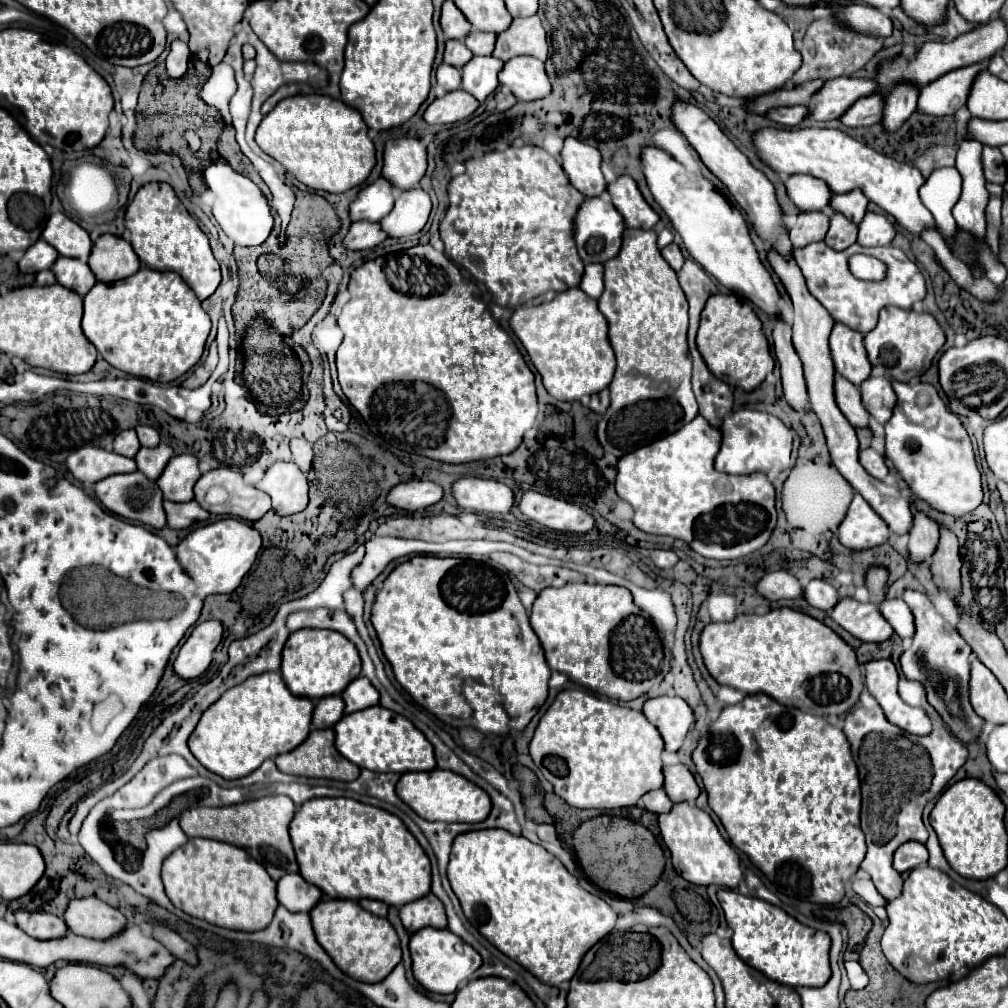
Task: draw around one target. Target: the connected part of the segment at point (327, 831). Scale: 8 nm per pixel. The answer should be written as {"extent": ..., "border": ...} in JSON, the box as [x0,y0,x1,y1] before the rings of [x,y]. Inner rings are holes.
{"extent":[289,798,431,906],"border":[[[313,798],[297,810],[289,832],[301,876],[321,888],[321,892],[329,898],[371,898],[389,906],[403,906],[431,892],[431,864],[427,854],[401,822],[401,818],[387,810],[361,804],[353,798]]]}

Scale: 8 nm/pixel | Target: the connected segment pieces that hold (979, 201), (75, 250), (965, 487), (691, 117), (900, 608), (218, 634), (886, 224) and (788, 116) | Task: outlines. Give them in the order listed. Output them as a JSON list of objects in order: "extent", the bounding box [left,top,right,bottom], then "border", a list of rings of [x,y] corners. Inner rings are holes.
[{"extent":[953,138,989,236],"border":[[[969,138],[959,144],[955,168],[963,176],[963,192],[953,208],[953,218],[959,228],[973,232],[973,236],[985,236],[985,206],[989,192],[985,188],[981,168],[981,148],[977,140]]]},{"extent":[43,212,91,260],"border":[[[63,212],[53,214],[43,230],[43,240],[49,242],[61,256],[85,260],[91,252],[91,238],[75,220]]]},{"extent":[883,378,983,518],"border":[[[893,378],[891,384],[897,394],[897,404],[893,408],[893,416],[885,424],[885,452],[883,452],[885,460],[891,462],[901,480],[913,492],[913,496],[927,502],[931,508],[955,518],[973,512],[983,502],[983,482],[981,482],[981,472],[977,470],[975,464],[969,434],[963,428],[961,420],[945,406],[933,384],[923,384],[923,382],[907,384],[907,382],[897,382]]]},{"extent":[673,102,793,260],"border":[[[677,102],[675,108],[673,108],[673,122],[685,134],[689,144],[697,150],[703,164],[727,186],[731,196],[745,210],[749,222],[753,224],[759,238],[767,244],[767,248],[769,250],[773,248],[783,260],[791,260],[793,258],[793,246],[791,246],[791,240],[789,240],[789,228],[785,226],[783,210],[781,210],[781,206],[775,198],[775,188],[767,180],[767,176],[761,170],[757,170],[749,164],[747,156],[737,150],[737,146],[723,134],[723,130],[701,108],[685,104],[685,102]]]},{"extent":[879,598,915,638],"border":[[[903,598],[885,600],[879,606],[879,610],[885,616],[885,620],[891,624],[895,634],[899,634],[901,638],[913,638],[913,634],[915,634],[915,618],[913,618],[913,614],[911,614],[911,610],[909,610],[909,606],[905,604]]]},{"extent":[175,620,223,678],"border":[[[207,620],[193,628],[187,642],[181,646],[175,658],[175,672],[181,678],[195,678],[211,664],[211,654],[223,638],[223,624],[219,620]]]},{"extent":[857,212,895,246],"border":[[[867,212],[863,222],[859,224],[859,238],[857,244],[861,246],[889,246],[895,238],[895,228],[891,226],[891,222],[881,216],[881,214],[873,214]]]},{"extent":[765,106,807,128],"border":[[[777,106],[777,108],[771,108],[765,116],[771,122],[779,124],[779,126],[793,128],[793,126],[797,126],[805,118],[805,114],[807,114],[807,108],[805,106],[783,106],[783,108]]]}]

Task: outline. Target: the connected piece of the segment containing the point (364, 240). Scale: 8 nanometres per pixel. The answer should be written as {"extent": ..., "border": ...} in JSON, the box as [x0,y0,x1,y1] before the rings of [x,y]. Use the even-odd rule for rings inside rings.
{"extent":[343,222,387,250],"border":[[[357,222],[349,228],[347,236],[343,238],[345,250],[369,250],[379,246],[387,236],[381,232],[379,224],[363,224]]]}

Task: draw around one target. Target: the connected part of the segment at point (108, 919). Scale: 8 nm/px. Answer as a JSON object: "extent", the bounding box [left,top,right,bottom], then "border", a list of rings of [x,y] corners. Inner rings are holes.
{"extent":[65,896,127,940],"border":[[[95,896],[73,900],[65,910],[65,918],[73,934],[93,940],[115,938],[127,928],[127,918],[117,908],[105,904]]]}

